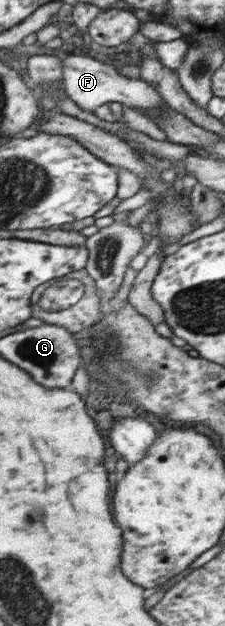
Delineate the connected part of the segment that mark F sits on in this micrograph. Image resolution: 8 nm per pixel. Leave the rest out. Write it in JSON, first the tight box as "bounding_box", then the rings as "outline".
{"bounding_box":[61,54,167,114],"outline":[[[71,54],[61,60],[63,68],[62,83],[66,94],[81,109],[93,111],[109,101],[122,103],[125,107],[139,109],[139,111],[155,112],[158,114],[163,106],[167,106],[159,92],[146,81],[131,79],[120,74],[112,65],[98,61],[91,56]]]}

